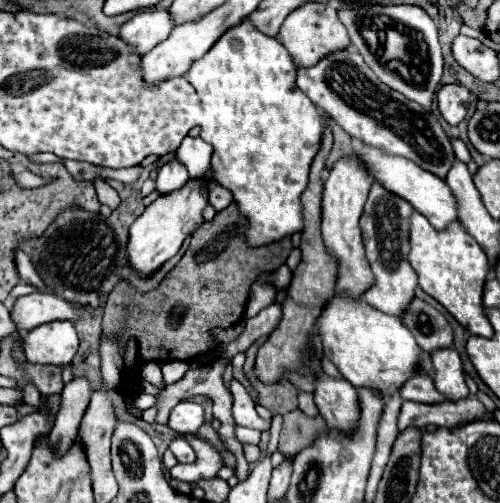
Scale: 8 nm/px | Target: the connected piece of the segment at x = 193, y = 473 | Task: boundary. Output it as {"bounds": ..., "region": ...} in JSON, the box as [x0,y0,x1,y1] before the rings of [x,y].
{"bounds":[170,435,222,483],"region":[[[186,435],[186,441],[192,443],[192,447],[196,449],[198,461],[196,461],[196,463],[190,463],[190,465],[178,463],[176,467],[170,469],[170,475],[172,475],[174,479],[188,481],[188,483],[216,477],[218,469],[222,467],[222,457],[220,457],[220,453],[218,453],[208,441],[204,441],[204,439]]]}

